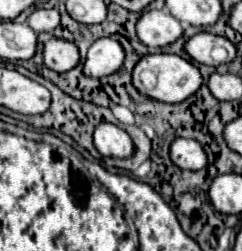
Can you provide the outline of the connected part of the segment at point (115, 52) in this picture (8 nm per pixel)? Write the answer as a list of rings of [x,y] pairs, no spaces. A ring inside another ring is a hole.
[[[98,38],[86,54],[86,60],[82,62],[82,72],[88,78],[104,78],[112,72],[116,72],[122,66],[124,50],[122,46],[112,38]]]

